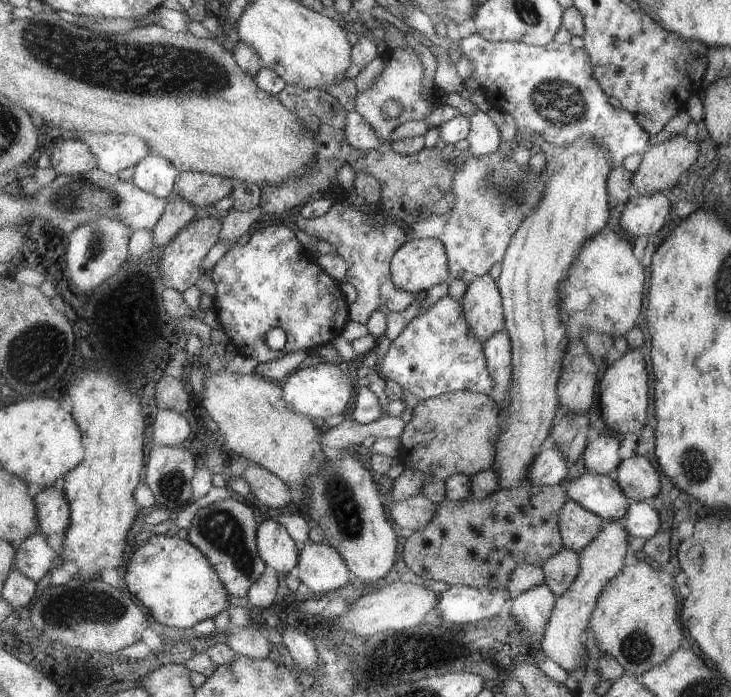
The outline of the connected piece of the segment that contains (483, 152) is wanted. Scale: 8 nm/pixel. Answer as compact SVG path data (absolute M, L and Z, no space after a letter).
M475 111L467 116L472 124L471 132L467 138L469 148L466 157L482 157L497 153L501 148L501 132L497 124L491 120L491 114Z

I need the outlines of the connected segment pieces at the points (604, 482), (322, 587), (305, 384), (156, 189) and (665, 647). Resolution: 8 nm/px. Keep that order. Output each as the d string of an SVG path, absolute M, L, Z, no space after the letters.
M587 474L565 484L570 498L597 513L605 522L618 521L627 514L630 499L614 476Z
M309 542L300 552L293 572L315 594L335 592L342 586L350 586L354 577L341 553L324 542Z
M325 361L314 366L298 368L292 372L284 384L284 399L288 405L300 415L317 420L325 420L333 414L348 416L347 408L354 402L355 388L349 380L349 372L343 372L339 366Z
M149 155L133 167L133 182L156 197L170 198L176 188L180 169L167 158Z
M645 560L638 561L635 565L625 565L620 574L607 583L592 614L590 628L596 632L601 650L605 655L614 656L627 670L637 676L664 663L683 646L685 640L685 628L681 626L682 620L679 620L679 598L675 590L667 586L659 576L661 572Z

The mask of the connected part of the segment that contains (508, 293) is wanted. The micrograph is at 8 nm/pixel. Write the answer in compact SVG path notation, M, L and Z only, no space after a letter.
M531 134L530 146L539 149L546 160L546 169L541 172L544 188L544 198L521 223L516 235L506 252L501 264L501 274L497 286L502 294L506 330L512 340L513 384L511 402L501 411L508 417L501 427L498 442L496 443L496 460L494 468L500 474L501 488L506 488L508 482L528 480L528 472L535 463L536 456L543 449L543 442L551 436L555 412L560 406L559 382L560 376L568 361L567 346L568 328L562 316L562 301L560 288L572 270L573 263L580 255L581 249L589 239L605 228L610 227L612 208L609 208L609 175L614 169L610 152L599 143L591 139L579 139L569 147L558 147L542 139L539 134Z

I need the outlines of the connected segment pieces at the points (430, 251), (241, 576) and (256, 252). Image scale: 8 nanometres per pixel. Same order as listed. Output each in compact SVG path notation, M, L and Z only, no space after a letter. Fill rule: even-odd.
M435 237L408 240L393 256L391 270L393 284L418 297L424 296L433 286L452 280L446 246Z
M232 495L200 509L188 529L188 540L213 560L217 574L225 580L225 588L229 588L233 597L247 597L253 583L269 570L258 549L255 514L248 502Z
M269 225L255 231L248 243L237 243L228 250L213 267L211 276L216 285L215 308L219 324L229 336L235 353L250 357L258 363L273 362L290 352L329 344L333 338L342 334L350 321L349 305L345 302L340 283L331 278L319 266L315 256L301 245L295 236L295 227ZM272 328L282 328L287 332L289 342L283 350L273 350L267 344L267 333Z

